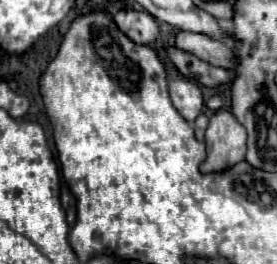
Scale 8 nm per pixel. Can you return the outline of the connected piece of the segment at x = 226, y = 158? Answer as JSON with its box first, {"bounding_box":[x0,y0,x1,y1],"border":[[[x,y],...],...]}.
{"bounding_box":[201,110,247,172],"border":[[[217,110],[209,118],[205,134],[207,158],[201,164],[203,172],[219,172],[245,158],[247,130],[237,122],[229,110]]]}

